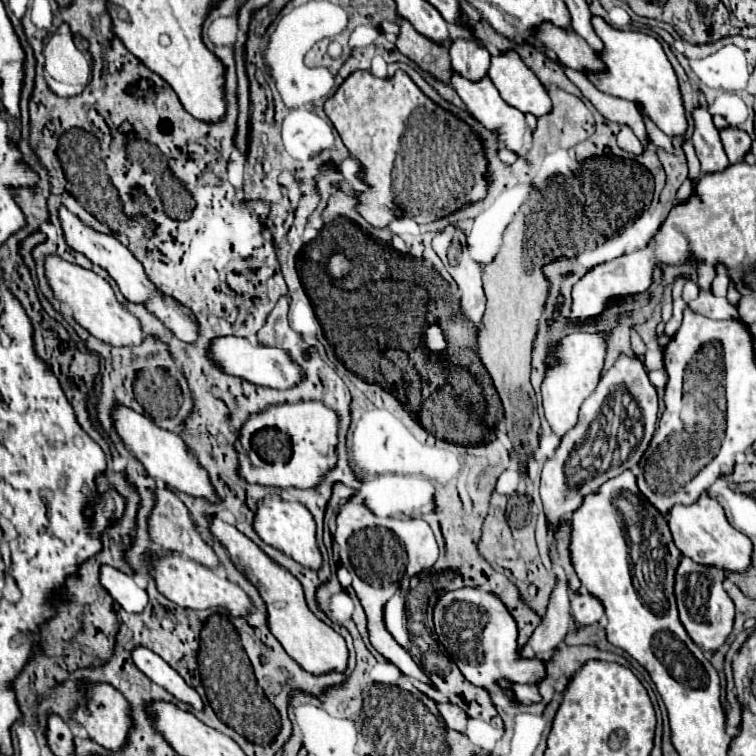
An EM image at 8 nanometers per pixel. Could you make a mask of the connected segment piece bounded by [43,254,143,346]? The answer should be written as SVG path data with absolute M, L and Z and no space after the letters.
M47 256L45 262L45 278L47 284L53 292L53 296L59 302L67 302L73 312L75 312L75 320L95 338L111 344L111 346L137 346L143 340L143 332L139 326L139 320L129 314L115 298L113 288L109 286L107 280L103 280L101 276L97 276L93 270L85 270L77 264L71 264L67 260L63 260L61 256Z

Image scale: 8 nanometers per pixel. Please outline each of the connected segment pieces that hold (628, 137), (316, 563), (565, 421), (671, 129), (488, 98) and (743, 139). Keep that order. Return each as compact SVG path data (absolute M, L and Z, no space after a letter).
M623 126L623 128L621 128L617 142L619 142L619 146L621 146L623 150L629 150L629 152L633 152L633 154L639 154L639 152L641 152L641 142L639 142L639 138L633 134L633 130L631 130L629 126Z
M265 496L255 506L253 530L259 534L259 538L265 544L287 554L295 562L299 562L307 568L313 568L313 570L321 568L321 554L319 554L319 548L315 542L315 522L313 522L313 516L309 514L309 510L301 502L281 500L279 496Z
M575 332L563 338L561 346L555 352L555 358L551 358L551 366L547 368L541 392L543 392L545 418L557 436L563 436L569 428L575 426L579 406L595 390L599 382L605 350L607 350L605 338L587 332Z
M593 16L591 24L595 34L603 40L603 50L597 52L597 56L605 64L605 70L587 72L589 82L609 96L617 96L639 106L641 112L667 136L683 136L687 130L687 114L681 102L677 76L657 38L643 32L617 30L601 16Z
M451 70L451 78L449 78L449 84L457 90L457 94L461 96L463 104L467 106L467 110L479 120L483 122L489 130L497 130L499 132L499 138L503 140L503 148L507 152L521 152L523 150L523 144L525 144L525 132L527 132L527 126L525 126L525 114L519 112L517 108L509 106L501 94L497 92L497 88L493 86L491 78L489 76L483 76L481 80L469 80L465 76L461 76L459 72Z
M733 126L721 128L719 136L721 136L723 148L725 148L725 152L727 152L731 164L737 162L737 160L743 160L743 156L745 156L745 154L749 152L749 148L751 148L751 138L749 138L749 134L743 132L743 130L739 130L739 128L733 128Z

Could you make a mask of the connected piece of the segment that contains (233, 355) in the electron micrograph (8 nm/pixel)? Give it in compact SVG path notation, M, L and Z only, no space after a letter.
M217 336L209 342L209 350L207 356L211 358L211 362L225 374L247 380L251 384L259 384L259 386L269 386L269 388L291 388L295 386L303 372L301 368L289 358L287 352L283 352L281 348L269 348L263 344L257 344L253 340L247 338L237 338L237 336Z

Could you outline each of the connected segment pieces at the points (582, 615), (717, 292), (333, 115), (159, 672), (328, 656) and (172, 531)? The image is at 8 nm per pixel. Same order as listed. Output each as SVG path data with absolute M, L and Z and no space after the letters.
M585 590L569 592L569 598L571 598L571 616L575 622L579 622L583 626L603 622L605 606L601 604L599 598L595 598L593 594L589 594Z
M717 270L717 278L711 284L713 296L725 296L727 294L727 286L729 286L729 278L725 278L725 270Z
M355 70L353 74L349 74L345 78L345 82L337 88L337 92L327 98L325 102L325 114L327 118L333 122L335 130L339 132L345 148L349 150L351 158L357 160L361 164L361 170L363 170L363 184L365 184L365 190L361 190L361 194L355 196L355 210L367 220L371 222L371 226L375 228L387 228L391 224L391 220L395 218L401 218L403 212L405 214L417 214L417 212L437 212L437 220L439 218L445 218L449 216L451 212L457 212L459 208L463 208L463 204L473 204L473 202L479 202L485 198L487 194L487 188L489 188L489 180L487 180L487 174L489 174L489 162L487 162L487 154L485 154L485 146L481 142L481 136L477 132L471 130L471 126L461 120L457 114L453 114L451 110L445 110L441 106L437 106L431 98L427 98L419 86L415 86L415 82L403 72L403 70L397 70L391 78L377 78L375 74L367 72L367 70Z
M137 646L131 650L131 658L133 658L133 664L147 676L151 678L155 684L163 686L169 694L173 694L177 700L181 702L187 702L191 704L193 708L201 710L203 708L203 702L199 698L199 694L185 684L185 680L161 658L157 656L155 652L151 652L149 648L143 648L143 646Z
M217 514L209 516L209 528L221 546L229 552L235 568L257 588L259 596L267 606L267 626L271 634L279 640L285 652L307 672L323 674L329 670L345 670L347 666L347 646L345 640L327 624L323 624L305 604L301 582L285 570L281 564L273 562L257 544L253 544L245 534L241 534L233 524L223 522Z
M157 486L155 488L155 506L149 514L149 520L147 520L147 526L149 526L149 536L151 536L151 542L161 546L163 550L171 550L171 552L179 552L181 556L187 556L207 568L217 568L217 556L215 552L201 540L201 536L195 532L193 528L193 522L189 518L189 512L185 508L185 504L165 486Z

